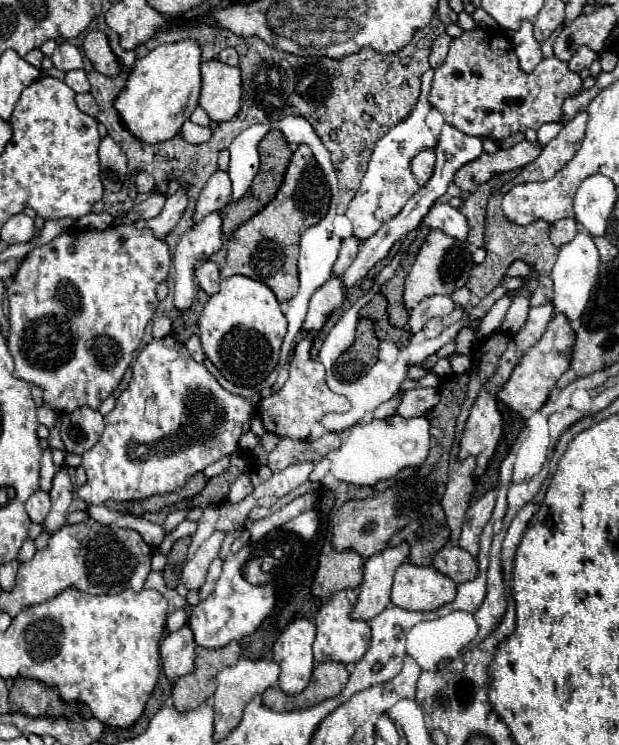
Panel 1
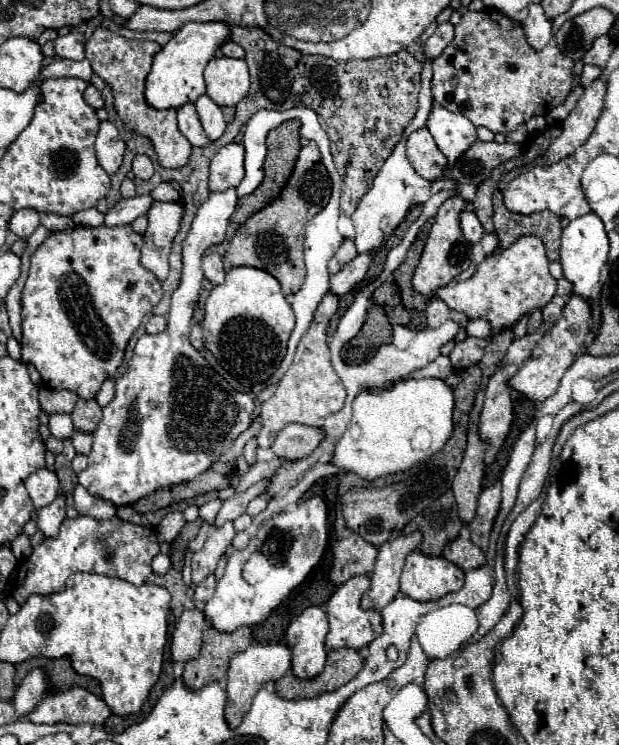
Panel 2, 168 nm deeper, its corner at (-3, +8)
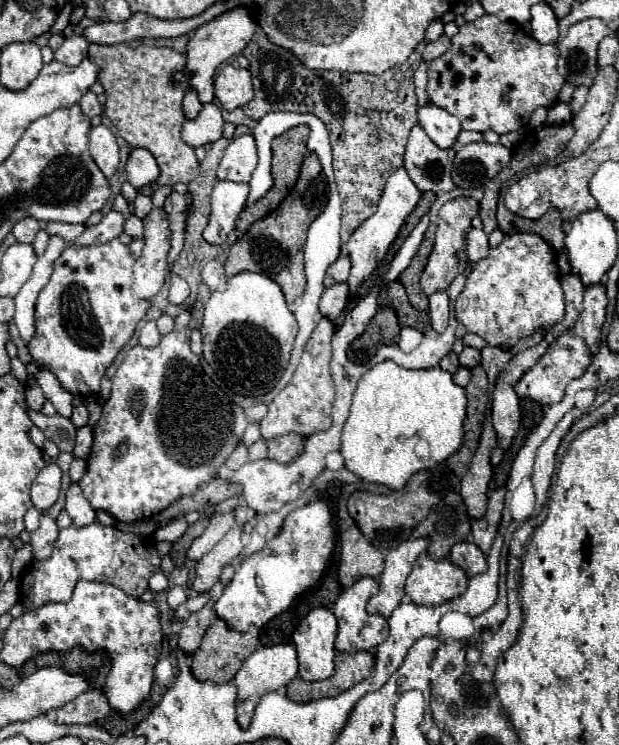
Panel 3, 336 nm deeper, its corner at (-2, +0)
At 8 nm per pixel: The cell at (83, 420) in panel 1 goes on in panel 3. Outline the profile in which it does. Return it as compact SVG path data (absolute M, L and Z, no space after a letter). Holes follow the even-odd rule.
M80 404L80 406L76 406L74 408L74 412L72 412L72 424L76 426L76 428L82 428L82 426L86 426L88 424L88 408L84 406L84 404Z

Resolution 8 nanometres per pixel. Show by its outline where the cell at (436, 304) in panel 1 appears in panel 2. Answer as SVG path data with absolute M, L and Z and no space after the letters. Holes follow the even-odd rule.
M523 236L507 250L495 250L479 266L473 278L465 282L453 282L427 296L427 300L441 300L451 310L465 312L469 318L487 318L493 332L501 332L513 326L523 314L545 306L555 294L555 280L549 274L549 260L545 256L543 242L535 236Z

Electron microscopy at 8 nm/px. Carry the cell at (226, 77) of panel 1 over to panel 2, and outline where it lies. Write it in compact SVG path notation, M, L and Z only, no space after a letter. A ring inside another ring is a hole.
M215 56L205 68L206 94L217 106L235 106L249 92L245 60Z

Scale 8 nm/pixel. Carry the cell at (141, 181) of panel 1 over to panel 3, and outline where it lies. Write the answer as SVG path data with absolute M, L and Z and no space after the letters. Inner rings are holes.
M132 148L130 156L126 160L126 174L128 174L128 182L136 190L140 190L144 186L152 186L158 180L160 168L158 168L150 150Z

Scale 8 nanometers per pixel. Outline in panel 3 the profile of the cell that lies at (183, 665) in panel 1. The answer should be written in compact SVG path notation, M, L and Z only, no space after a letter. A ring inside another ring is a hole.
M208 602L200 612L194 612L182 626L180 636L178 636L178 646L180 650L184 650L186 654L194 654L202 642L204 632L208 630L208 626L212 624L212 620L216 618L214 610L212 610L212 602Z

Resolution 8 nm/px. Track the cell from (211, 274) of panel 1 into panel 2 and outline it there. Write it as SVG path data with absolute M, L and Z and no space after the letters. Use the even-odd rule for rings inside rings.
M207 254L203 258L203 274L211 284L223 284L225 282L225 268L219 254Z

